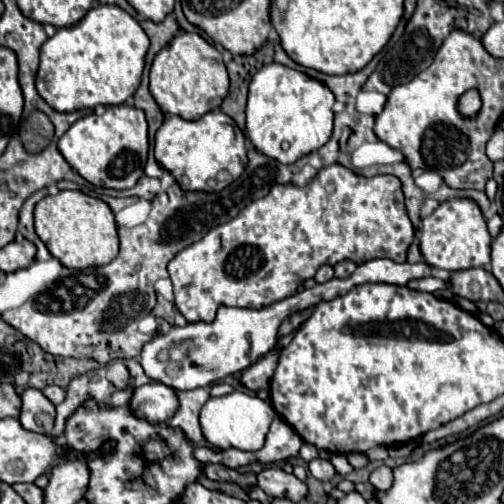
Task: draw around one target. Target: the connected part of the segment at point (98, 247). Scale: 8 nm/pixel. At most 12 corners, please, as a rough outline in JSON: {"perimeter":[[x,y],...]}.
{"perimeter":[[59,191],[35,205],[35,231],[69,269],[119,253],[101,199]]}

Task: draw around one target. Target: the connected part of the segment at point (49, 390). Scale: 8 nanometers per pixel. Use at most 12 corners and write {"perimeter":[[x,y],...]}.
{"perimeter":[[55,385],[43,387],[41,393],[59,405],[65,399],[65,391]]}

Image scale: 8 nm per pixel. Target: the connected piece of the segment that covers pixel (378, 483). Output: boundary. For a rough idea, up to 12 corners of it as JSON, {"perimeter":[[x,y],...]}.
{"perimeter":[[379,467],[369,483],[375,491],[387,491],[393,485],[391,469]]}

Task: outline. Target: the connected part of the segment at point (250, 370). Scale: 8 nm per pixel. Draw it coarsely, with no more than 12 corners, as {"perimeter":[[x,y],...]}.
{"perimeter":[[273,349],[241,373],[251,389],[269,389],[279,353]]}

